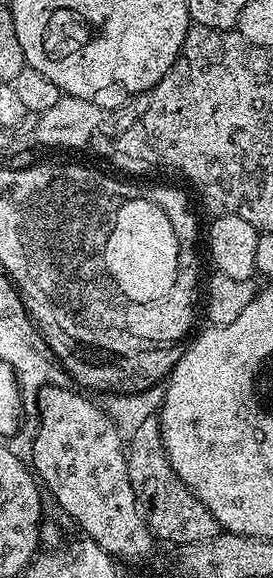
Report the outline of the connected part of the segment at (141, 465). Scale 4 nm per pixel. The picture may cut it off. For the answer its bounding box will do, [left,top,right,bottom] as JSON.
[126,416,220,547]

